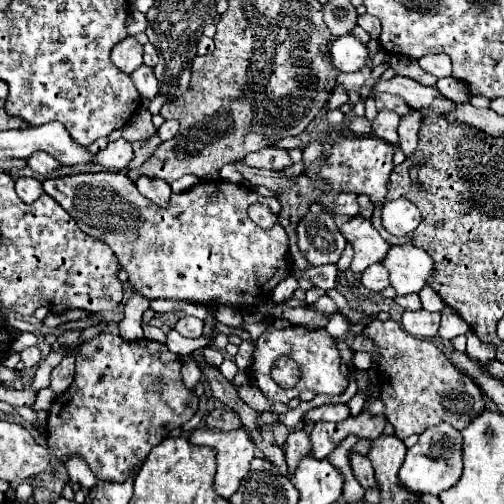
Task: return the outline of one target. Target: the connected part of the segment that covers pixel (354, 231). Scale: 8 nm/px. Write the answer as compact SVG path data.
M352 217L340 225L340 233L354 247L354 257L350 263L352 273L362 273L372 263L378 263L386 257L390 245L378 235L368 219Z

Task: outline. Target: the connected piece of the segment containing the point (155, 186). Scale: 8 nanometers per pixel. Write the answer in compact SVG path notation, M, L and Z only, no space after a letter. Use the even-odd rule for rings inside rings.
M138 177L138 181L134 181L134 183L136 183L138 191L144 197L152 199L156 205L166 205L168 199L170 199L170 195L172 195L170 185L166 181L156 179L156 177Z

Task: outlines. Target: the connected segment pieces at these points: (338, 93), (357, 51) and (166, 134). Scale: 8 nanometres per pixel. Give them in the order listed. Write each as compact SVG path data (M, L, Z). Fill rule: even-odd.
M336 87L336 91L328 99L328 109L338 109L345 103L348 103L348 95L344 93L344 87Z
M352 33L344 37L334 37L328 45L328 53L330 53L332 65L338 71L348 71L348 73L362 69L368 61L368 47Z
M168 119L168 121L164 121L164 125L158 129L158 135L160 135L162 141L168 141L168 139L172 139L172 137L176 135L176 131L178 131L178 121Z

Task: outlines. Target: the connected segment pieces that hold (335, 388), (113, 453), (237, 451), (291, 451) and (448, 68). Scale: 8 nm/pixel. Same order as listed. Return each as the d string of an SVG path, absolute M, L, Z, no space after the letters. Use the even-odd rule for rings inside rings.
M270 325L256 341L254 365L250 369L250 377L266 393L266 397L270 401L282 401L282 403L288 403L290 399L298 397L306 389L310 389L314 393L342 395L346 391L346 387L348 387L348 379L344 377L344 373L340 369L340 353L338 353L338 347L336 347L334 339L328 335L326 329L306 329L302 325L298 325L298 327L292 325L292 327L286 327L286 329L276 329L276 327ZM284 355L294 359L300 365L302 379L294 389L282 389L270 377L270 369L272 369L274 361L284 357Z
M102 333L78 345L74 357L74 383L66 393L58 395L52 407L48 409L46 443L60 461L68 461L70 457L78 455L88 463L90 471L100 481L124 483L130 477L130 473L146 461L152 447L156 447L172 429L182 427L198 411L198 397L182 383L182 359L176 353L172 353L164 343L148 339L124 341L120 335Z
M202 427L202 429L196 429L190 435L190 443L194 443L194 445L208 445L208 447L214 447L218 451L218 455L216 455L218 467L216 467L216 477L214 477L214 489L216 489L218 495L230 499L230 495L240 487L240 481L244 479L244 475L250 469L250 461L254 459L254 443L250 441L248 433L244 429L218 431L218 429Z
M294 429L286 443L284 443L284 453L286 453L286 463L288 463L288 471L294 473L300 459L306 457L310 453L310 437L304 429Z
M446 53L426 55L426 57L418 59L418 63L426 73L430 73L434 77L450 77L450 73L452 73L452 63Z

